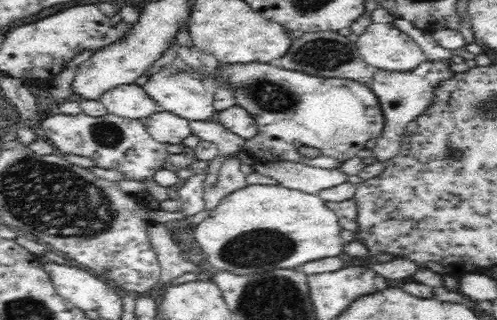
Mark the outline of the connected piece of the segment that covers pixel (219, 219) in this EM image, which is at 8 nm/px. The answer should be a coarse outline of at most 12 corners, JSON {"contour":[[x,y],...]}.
{"contour":[[253,184],[191,242],[233,274],[339,256],[337,215],[315,194]]}

